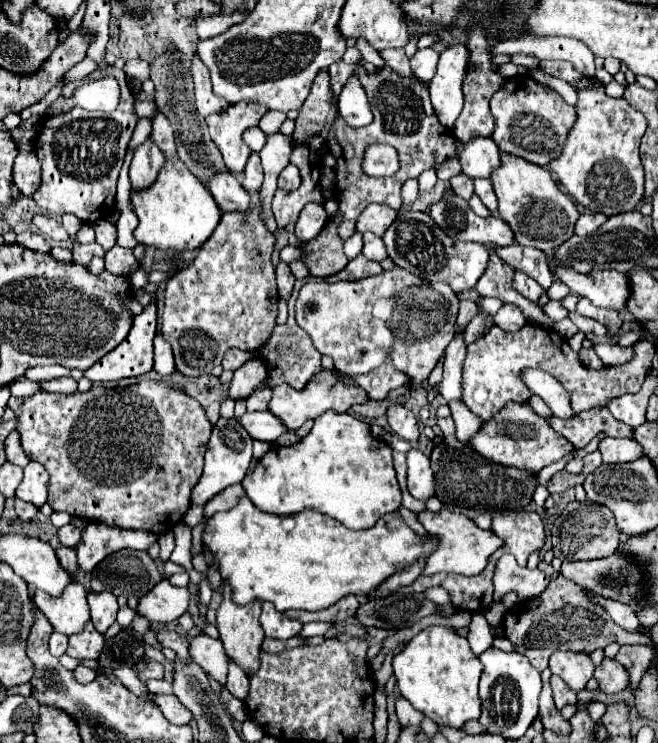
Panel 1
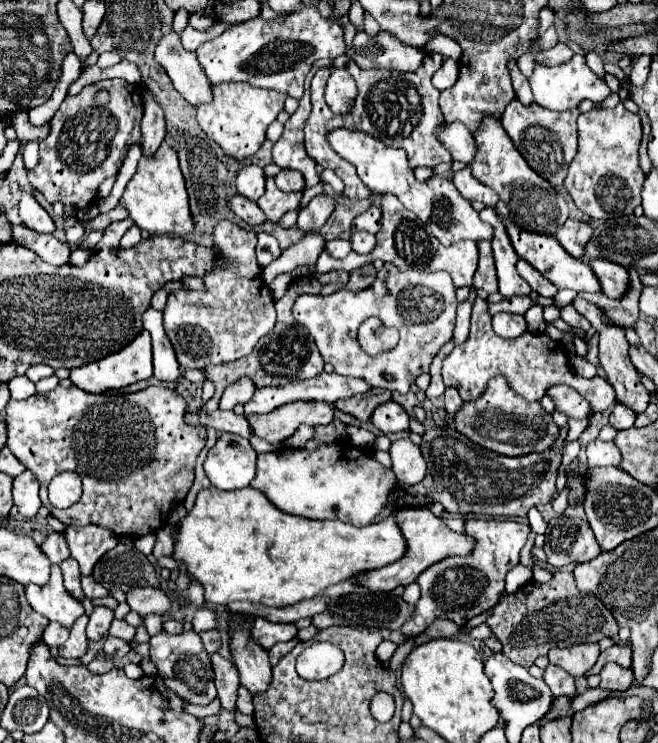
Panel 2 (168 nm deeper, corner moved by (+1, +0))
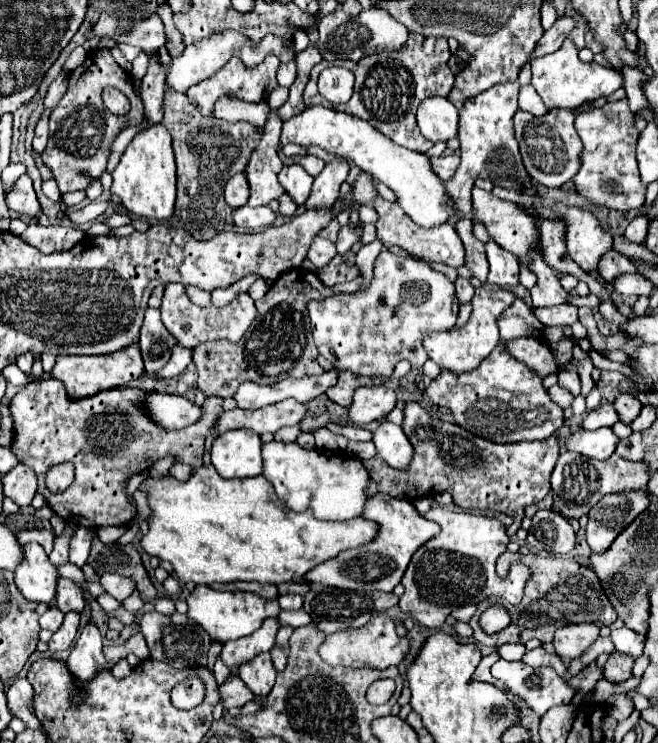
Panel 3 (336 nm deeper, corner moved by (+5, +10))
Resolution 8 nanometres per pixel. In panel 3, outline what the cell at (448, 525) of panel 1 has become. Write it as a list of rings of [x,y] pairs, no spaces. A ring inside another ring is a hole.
[[[375,494],[371,496],[361,512],[363,518],[373,520],[379,524],[379,532],[375,540],[361,544],[357,548],[343,550],[331,560],[321,562],[309,574],[303,576],[305,584],[323,584],[323,586],[335,586],[341,590],[363,590],[363,592],[391,592],[405,572],[405,566],[409,564],[409,558],[415,554],[415,550],[425,544],[429,538],[437,536],[437,522],[425,520],[409,500],[389,498],[389,494]]]

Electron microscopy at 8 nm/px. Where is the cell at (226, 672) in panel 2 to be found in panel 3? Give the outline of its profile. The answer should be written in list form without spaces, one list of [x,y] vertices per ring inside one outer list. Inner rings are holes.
[[[231,674],[231,678],[219,688],[221,696],[223,696],[223,706],[225,710],[235,710],[235,708],[243,708],[247,702],[253,700],[253,692],[247,690],[247,686],[239,680],[237,674]]]

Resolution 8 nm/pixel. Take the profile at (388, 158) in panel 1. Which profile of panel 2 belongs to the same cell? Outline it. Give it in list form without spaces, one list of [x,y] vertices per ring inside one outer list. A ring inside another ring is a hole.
[[[335,130],[329,136],[329,144],[339,152],[345,160],[349,160],[355,168],[359,178],[375,192],[379,194],[395,194],[401,204],[417,214],[417,218],[429,226],[435,238],[439,238],[441,244],[449,246],[459,240],[493,240],[493,226],[487,222],[481,222],[479,214],[471,206],[469,200],[457,192],[451,180],[431,176],[427,182],[417,182],[413,178],[413,172],[409,172],[405,150],[389,148],[385,142],[377,140],[375,136],[357,132],[357,130]]]

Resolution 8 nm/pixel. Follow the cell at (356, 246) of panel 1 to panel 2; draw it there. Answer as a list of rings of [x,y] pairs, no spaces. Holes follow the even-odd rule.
[[[331,240],[327,246],[325,246],[327,250],[329,250],[329,254],[331,256],[335,256],[335,258],[345,258],[353,248],[351,248],[351,242],[349,240]]]

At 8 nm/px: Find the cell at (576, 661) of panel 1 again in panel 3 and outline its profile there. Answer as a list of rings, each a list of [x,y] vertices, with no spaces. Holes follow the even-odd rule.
[[[587,622],[567,624],[555,632],[553,646],[561,658],[573,660],[579,658],[589,648],[589,644],[593,644],[597,638],[599,638],[597,624],[587,624]]]

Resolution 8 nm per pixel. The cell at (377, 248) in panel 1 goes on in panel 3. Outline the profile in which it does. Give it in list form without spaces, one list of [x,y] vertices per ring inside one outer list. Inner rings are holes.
[[[343,226],[343,228],[339,230],[337,242],[335,242],[337,254],[345,254],[357,240],[359,240],[359,230],[353,230],[353,228],[349,228],[349,226]]]

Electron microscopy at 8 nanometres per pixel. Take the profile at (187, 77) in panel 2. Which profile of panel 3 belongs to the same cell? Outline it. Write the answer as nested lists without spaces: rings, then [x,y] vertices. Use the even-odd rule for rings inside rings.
[[[153,14],[149,18],[143,18],[139,24],[135,24],[129,32],[115,36],[113,42],[139,46],[147,56],[155,54],[165,46],[163,22],[161,22],[161,18],[157,14]]]

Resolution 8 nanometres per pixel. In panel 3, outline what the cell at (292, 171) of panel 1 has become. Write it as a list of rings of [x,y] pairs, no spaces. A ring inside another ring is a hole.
[[[291,164],[291,166],[283,166],[283,170],[279,172],[279,184],[293,198],[293,202],[301,208],[311,194],[313,176],[309,176],[303,166]]]

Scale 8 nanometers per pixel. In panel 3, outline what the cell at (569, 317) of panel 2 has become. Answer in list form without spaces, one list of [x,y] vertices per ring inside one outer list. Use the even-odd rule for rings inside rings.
[[[565,304],[565,306],[549,306],[549,308],[537,308],[535,316],[545,326],[573,326],[577,322],[577,306]]]

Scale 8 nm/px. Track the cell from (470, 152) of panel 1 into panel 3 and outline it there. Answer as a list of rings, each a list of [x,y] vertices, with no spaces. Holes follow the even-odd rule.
[[[441,96],[425,98],[417,108],[417,124],[421,134],[431,142],[447,142],[457,136],[457,108]]]

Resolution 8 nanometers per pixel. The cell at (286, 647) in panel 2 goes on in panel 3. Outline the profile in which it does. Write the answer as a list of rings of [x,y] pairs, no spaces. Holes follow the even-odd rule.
[[[274,646],[270,650],[271,654],[271,659],[273,662],[273,666],[281,672],[285,666],[287,666],[287,660],[288,660],[288,655],[289,655],[289,648],[288,647],[279,647],[279,646]]]

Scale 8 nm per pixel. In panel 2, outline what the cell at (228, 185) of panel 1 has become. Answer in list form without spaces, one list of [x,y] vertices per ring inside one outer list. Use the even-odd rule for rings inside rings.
[[[241,194],[229,196],[227,206],[229,206],[241,220],[245,220],[245,222],[251,224],[251,226],[265,222],[265,214],[261,212],[261,208],[259,208],[253,200],[247,200],[247,198],[241,196]]]

